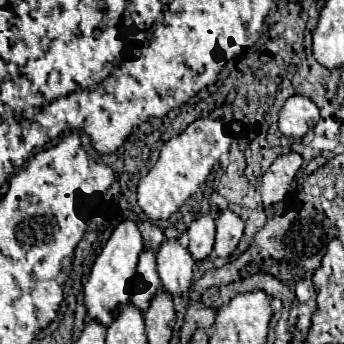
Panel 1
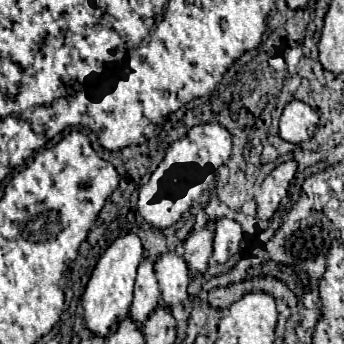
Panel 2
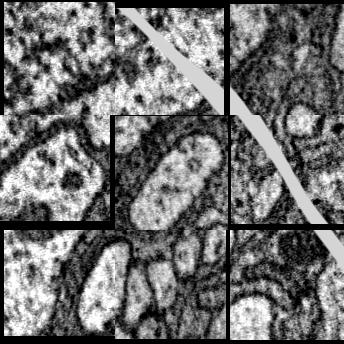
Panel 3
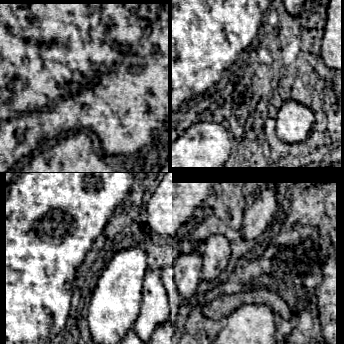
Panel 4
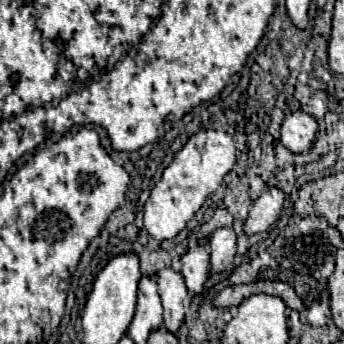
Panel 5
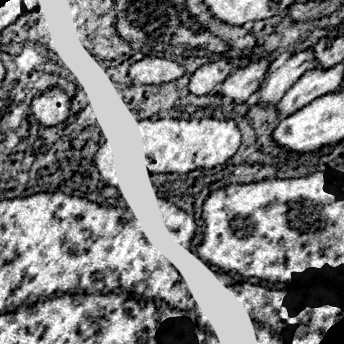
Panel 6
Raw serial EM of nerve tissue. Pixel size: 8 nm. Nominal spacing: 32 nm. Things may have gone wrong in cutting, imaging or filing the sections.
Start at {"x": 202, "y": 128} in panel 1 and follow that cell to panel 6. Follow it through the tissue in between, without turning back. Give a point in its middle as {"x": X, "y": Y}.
{"x": 170, "y": 144}

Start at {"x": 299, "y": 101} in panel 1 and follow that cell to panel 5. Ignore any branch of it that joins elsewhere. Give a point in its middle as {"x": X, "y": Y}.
{"x": 298, "y": 132}

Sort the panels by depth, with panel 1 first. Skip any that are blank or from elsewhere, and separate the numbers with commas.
1, 2, 3, 4, 5, 6

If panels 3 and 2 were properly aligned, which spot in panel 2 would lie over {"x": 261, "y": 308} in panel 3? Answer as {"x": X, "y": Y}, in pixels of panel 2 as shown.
{"x": 268, "y": 307}

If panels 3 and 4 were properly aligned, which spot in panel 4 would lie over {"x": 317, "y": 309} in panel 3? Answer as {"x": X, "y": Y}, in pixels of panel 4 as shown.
{"x": 315, "y": 319}

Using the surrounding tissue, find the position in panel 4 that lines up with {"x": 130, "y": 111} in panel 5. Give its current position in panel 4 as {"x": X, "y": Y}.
{"x": 126, "y": 115}

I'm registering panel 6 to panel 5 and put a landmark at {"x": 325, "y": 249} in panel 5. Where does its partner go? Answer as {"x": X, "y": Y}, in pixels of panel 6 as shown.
{"x": 134, "y": 3}

